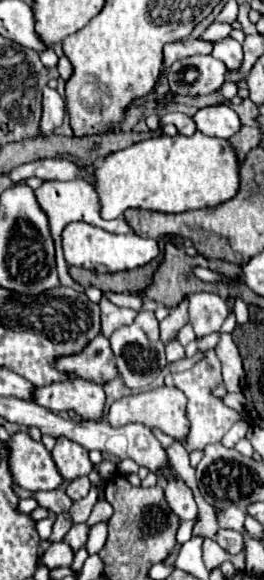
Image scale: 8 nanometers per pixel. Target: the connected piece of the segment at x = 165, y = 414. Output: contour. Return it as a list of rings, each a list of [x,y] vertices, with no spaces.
[[[166,385],[114,401],[110,405],[108,415],[106,415],[106,421],[112,427],[122,427],[122,425],[128,425],[128,423],[142,423],[150,429],[152,427],[160,429],[162,433],[166,433],[174,439],[184,439],[188,435],[188,427],[190,427],[190,423],[186,419],[186,397],[184,397],[184,393],[176,387],[166,387]]]

